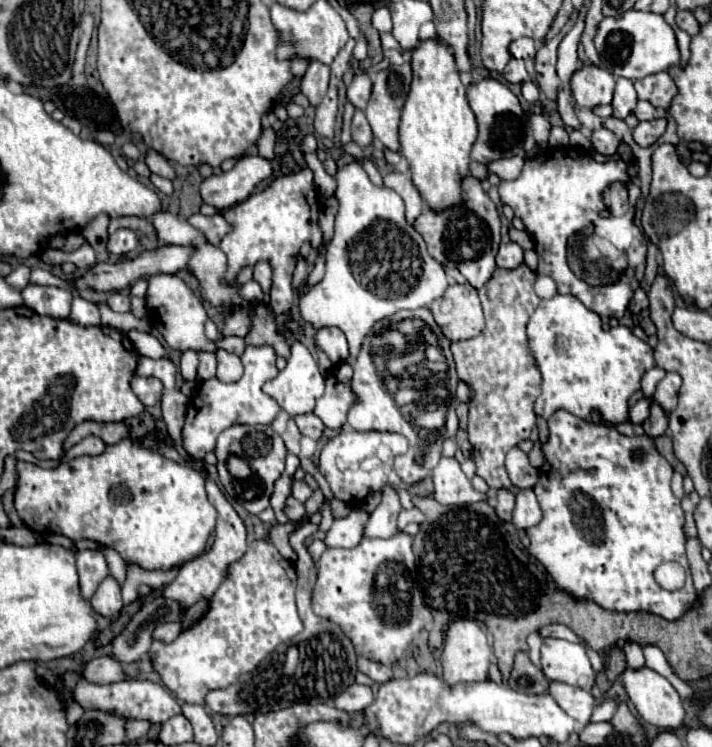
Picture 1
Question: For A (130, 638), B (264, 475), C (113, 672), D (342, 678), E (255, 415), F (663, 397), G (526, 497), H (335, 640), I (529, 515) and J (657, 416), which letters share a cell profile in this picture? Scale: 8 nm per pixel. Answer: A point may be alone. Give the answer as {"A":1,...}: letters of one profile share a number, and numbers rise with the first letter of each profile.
{"A":1,"B":2,"C":3,"D":4,"E":5,"F":6,"G":7,"H":4,"I":7,"J":8}

